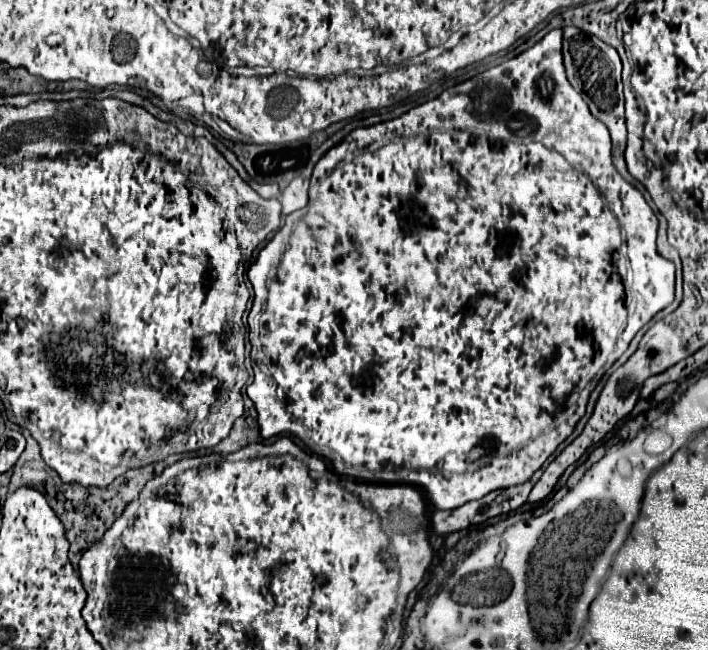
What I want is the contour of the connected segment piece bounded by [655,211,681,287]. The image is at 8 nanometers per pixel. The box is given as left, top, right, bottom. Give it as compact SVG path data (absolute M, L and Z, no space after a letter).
M655 211L655 213L657 213L657 217L659 217L657 253L661 253L661 257L665 257L665 259L669 259L669 261L675 263L675 267L677 267L677 287L681 287L681 259L679 259L679 253L677 253L675 247L671 247L671 245L667 243L667 221L665 221L665 217L663 217L659 211Z

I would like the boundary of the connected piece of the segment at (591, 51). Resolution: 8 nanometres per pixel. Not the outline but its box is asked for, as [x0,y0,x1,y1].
[563,27,627,155]

